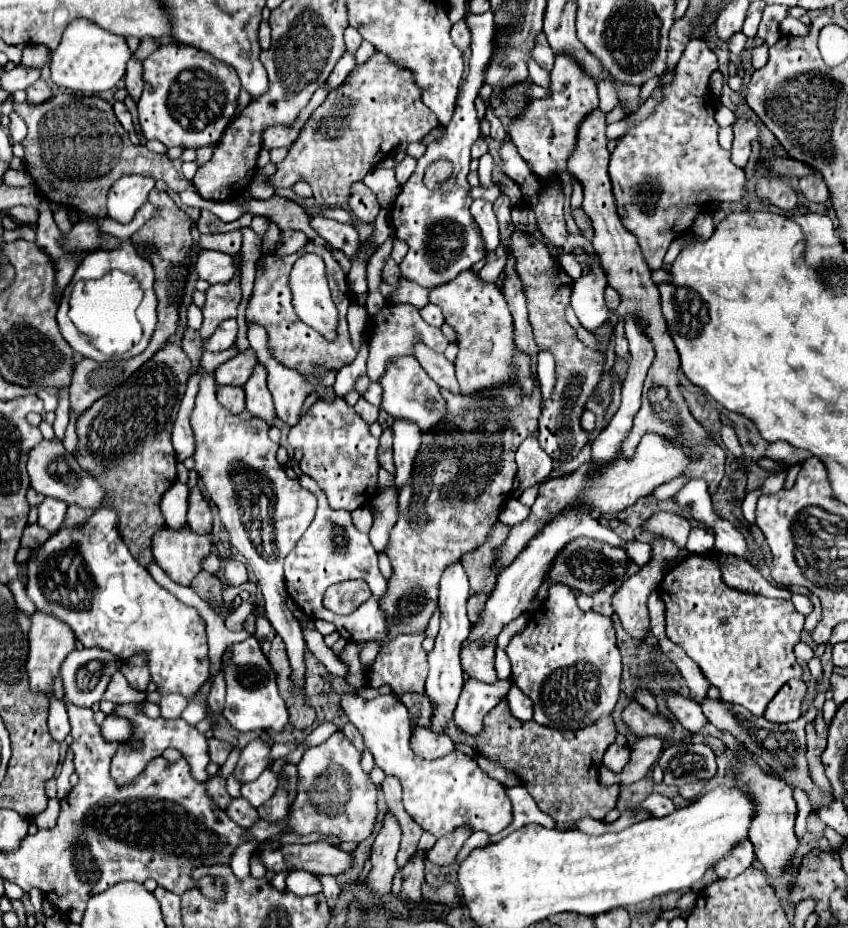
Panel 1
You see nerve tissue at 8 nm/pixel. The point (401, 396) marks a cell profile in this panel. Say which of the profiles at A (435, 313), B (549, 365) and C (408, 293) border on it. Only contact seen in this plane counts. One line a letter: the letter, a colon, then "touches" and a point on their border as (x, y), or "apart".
A: apart
B: apart
C: apart

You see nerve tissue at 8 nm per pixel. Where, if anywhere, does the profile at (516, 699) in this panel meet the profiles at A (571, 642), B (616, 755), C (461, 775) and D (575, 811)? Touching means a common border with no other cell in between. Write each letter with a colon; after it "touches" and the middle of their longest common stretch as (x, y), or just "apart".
A: touches (527, 697)
B: apart
C: apart
D: touches (513, 714)

